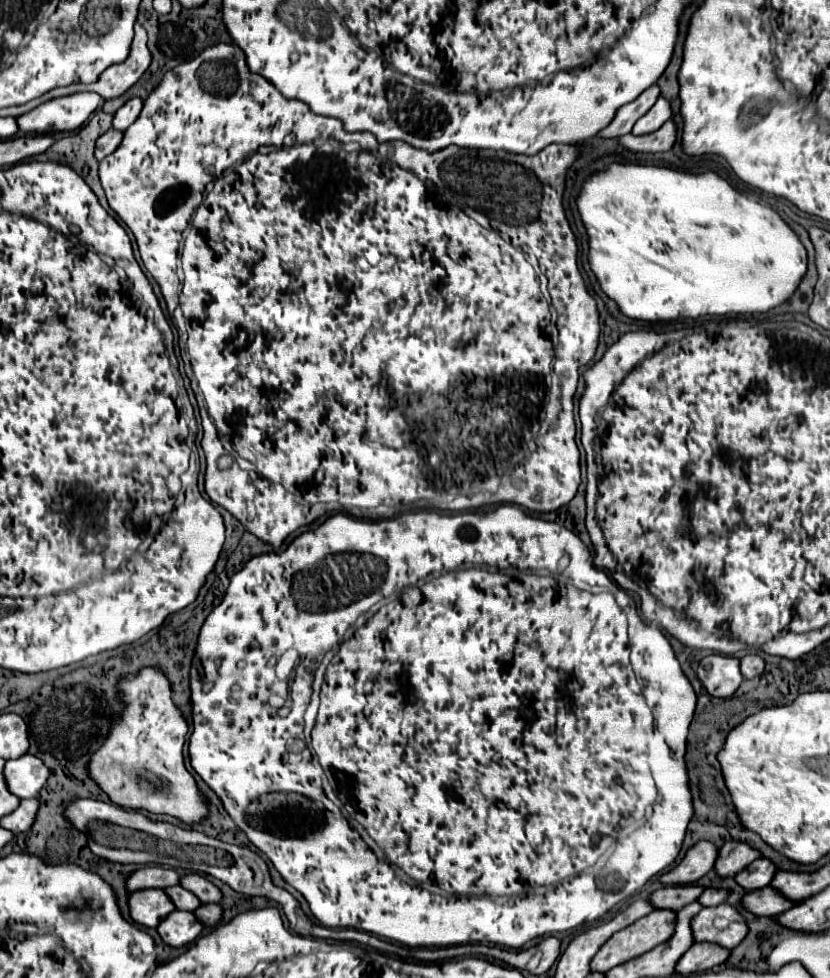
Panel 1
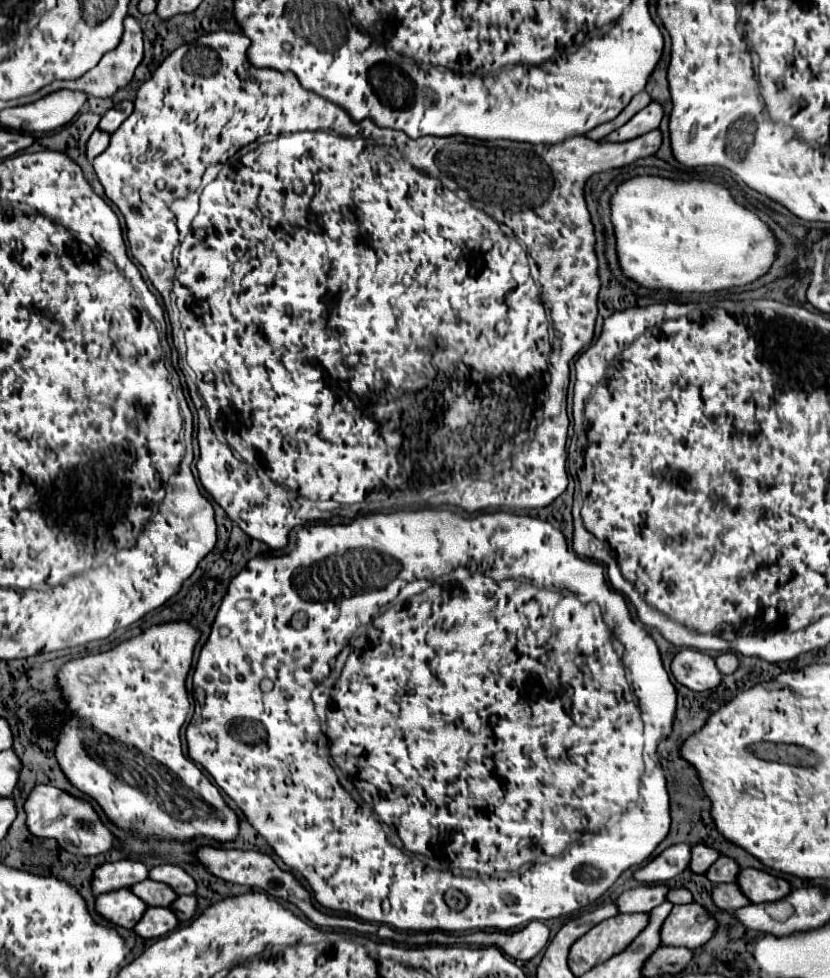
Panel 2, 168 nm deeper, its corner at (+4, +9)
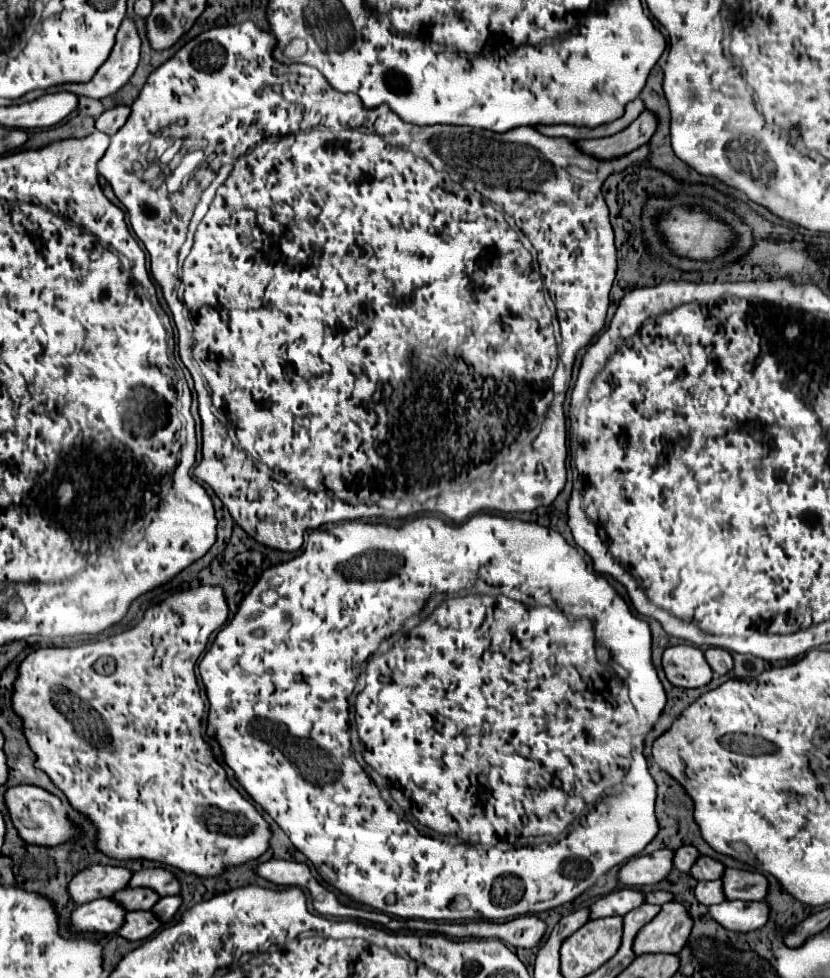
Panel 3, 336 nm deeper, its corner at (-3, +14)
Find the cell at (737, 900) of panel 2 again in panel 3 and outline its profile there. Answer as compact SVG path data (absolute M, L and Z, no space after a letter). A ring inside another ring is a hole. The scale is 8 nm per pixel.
M714 880L714 882L698 882L696 884L696 900L706 904L706 906L712 906L712 904L720 904L726 900L724 896L724 888L720 884L720 880Z

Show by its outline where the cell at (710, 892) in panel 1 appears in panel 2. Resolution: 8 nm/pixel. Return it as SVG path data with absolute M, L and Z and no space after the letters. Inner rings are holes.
M671 889L667 893L667 901L671 901L673 905L677 905L677 903L691 903L691 893L687 889Z

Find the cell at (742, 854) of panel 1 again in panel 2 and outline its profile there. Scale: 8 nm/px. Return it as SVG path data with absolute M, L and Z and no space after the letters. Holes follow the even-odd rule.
M693 845L689 869L693 873L705 873L705 869L709 869L709 865L713 865L713 859L717 859L717 857L719 857L719 853L715 849L709 849L707 845Z

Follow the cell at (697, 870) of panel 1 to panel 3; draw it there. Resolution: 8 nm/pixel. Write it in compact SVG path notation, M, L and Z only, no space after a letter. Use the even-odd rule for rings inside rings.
M668 848L656 850L654 854L648 856L636 856L622 866L618 880L626 886L656 884L670 874L672 860L674 860L674 850Z

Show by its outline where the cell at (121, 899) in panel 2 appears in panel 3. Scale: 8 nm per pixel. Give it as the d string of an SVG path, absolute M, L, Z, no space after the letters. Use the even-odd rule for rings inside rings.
M98 898L78 906L72 912L72 930L76 932L116 932L126 920L124 908L112 898Z

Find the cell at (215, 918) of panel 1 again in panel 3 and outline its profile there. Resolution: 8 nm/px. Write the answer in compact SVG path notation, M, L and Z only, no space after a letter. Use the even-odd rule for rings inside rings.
M164 896L164 898L160 898L160 900L156 902L156 906L152 908L152 912L154 912L156 916L160 916L160 920L170 922L170 920L174 918L174 914L178 912L180 904L182 904L182 898L180 898L180 896Z

